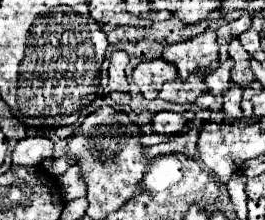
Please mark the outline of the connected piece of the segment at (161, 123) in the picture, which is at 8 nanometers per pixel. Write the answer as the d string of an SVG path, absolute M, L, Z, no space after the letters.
M161 111L153 117L151 121L153 131L155 133L177 133L187 125L187 119L181 113L173 113L173 111Z

